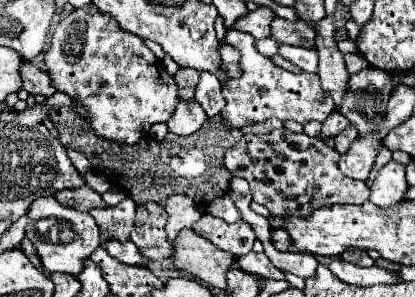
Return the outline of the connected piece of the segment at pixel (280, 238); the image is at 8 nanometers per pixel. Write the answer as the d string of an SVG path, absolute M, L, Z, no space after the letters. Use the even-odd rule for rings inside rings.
M275 229L275 231L271 233L271 243L275 245L277 251L293 251L291 239L287 237L287 231L283 231L283 229Z

